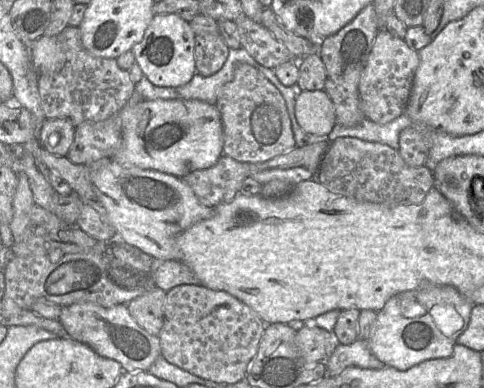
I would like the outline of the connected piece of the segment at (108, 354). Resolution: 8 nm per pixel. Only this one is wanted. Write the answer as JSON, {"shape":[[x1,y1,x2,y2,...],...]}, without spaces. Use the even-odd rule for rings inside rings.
{"shape":[[92,302,63,306,59,321,68,336,91,347,97,354,121,364,123,371,148,371,161,354,160,339,140,327,125,304,103,307]]}

